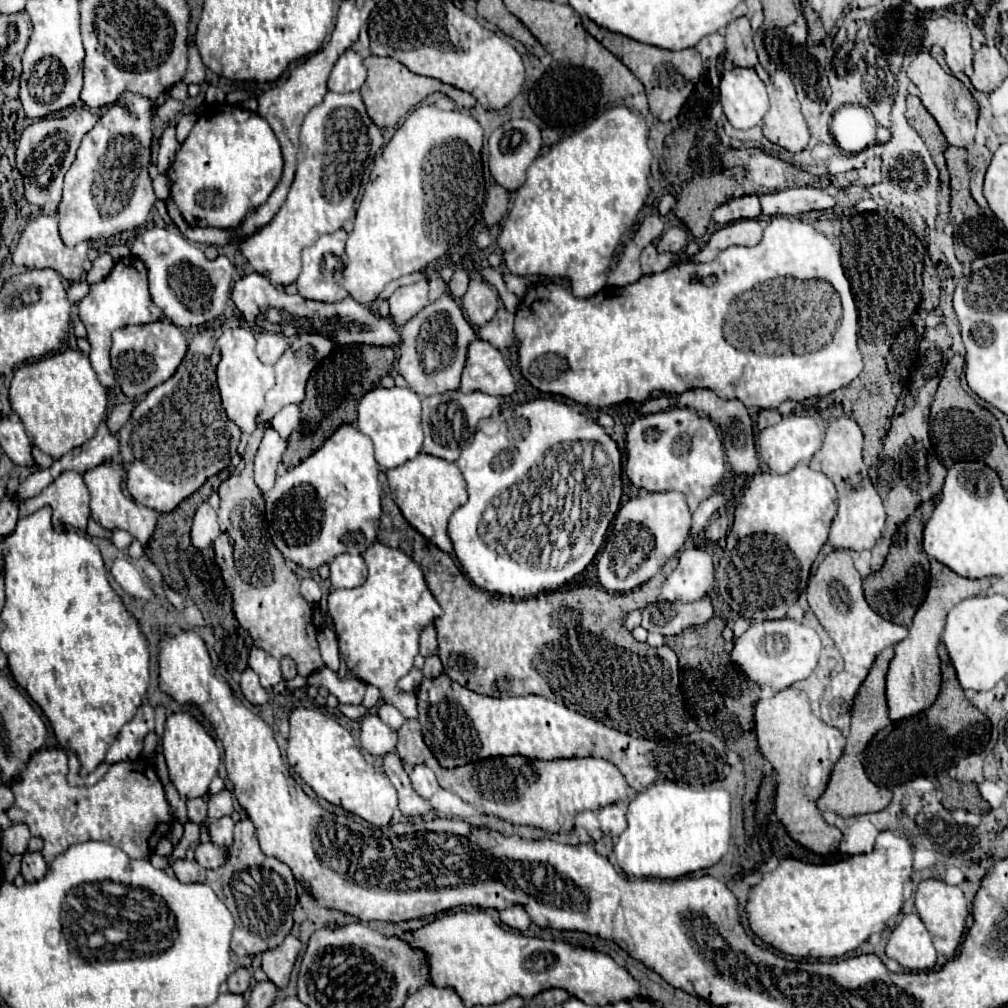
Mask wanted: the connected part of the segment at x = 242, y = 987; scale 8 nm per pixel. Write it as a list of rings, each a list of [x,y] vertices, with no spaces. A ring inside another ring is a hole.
[[[239,968],[239,970],[235,970],[229,976],[227,984],[229,984],[229,992],[233,992],[233,994],[245,994],[249,984],[251,984],[251,974],[245,968]]]

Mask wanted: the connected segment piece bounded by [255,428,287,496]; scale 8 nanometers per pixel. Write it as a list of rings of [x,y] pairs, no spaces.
[[[267,428],[265,436],[261,440],[261,446],[257,450],[257,456],[255,456],[255,484],[259,486],[263,496],[275,484],[277,464],[281,462],[285,446],[287,446],[285,440],[273,428]]]

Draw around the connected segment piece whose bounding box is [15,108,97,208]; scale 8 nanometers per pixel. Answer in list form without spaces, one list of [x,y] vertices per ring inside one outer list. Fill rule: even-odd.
[[[73,108],[69,116],[55,118],[47,116],[23,130],[17,144],[17,168],[23,176],[25,186],[25,200],[29,204],[35,204],[39,208],[45,208],[47,204],[59,204],[61,202],[61,188],[63,188],[63,176],[71,168],[75,160],[75,152],[83,140],[83,136],[97,124],[97,116],[91,114],[89,108]]]

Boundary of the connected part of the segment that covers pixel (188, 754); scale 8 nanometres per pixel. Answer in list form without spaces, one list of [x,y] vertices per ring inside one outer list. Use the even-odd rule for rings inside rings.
[[[187,712],[171,714],[167,718],[165,734],[163,734],[163,756],[165,756],[165,762],[167,762],[171,784],[177,788],[177,792],[183,800],[205,796],[213,776],[217,774],[217,766],[221,762],[221,754],[219,754],[215,740]]]

